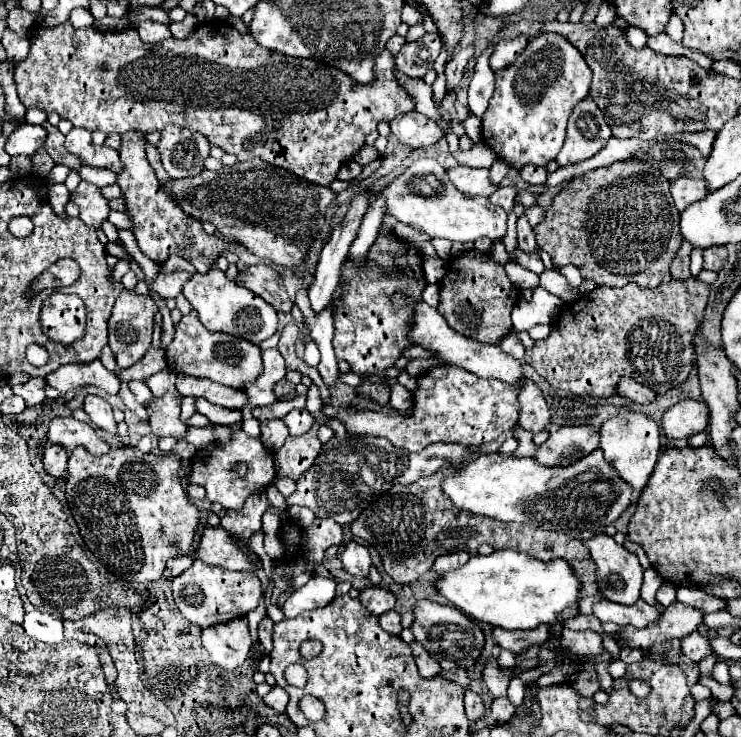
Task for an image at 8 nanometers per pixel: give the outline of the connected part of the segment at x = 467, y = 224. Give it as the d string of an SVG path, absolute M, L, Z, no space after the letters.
M417 159L413 161L405 173L391 179L379 193L369 197L369 205L377 197L385 197L385 215L395 217L397 221L427 233L431 239L449 239L449 241L475 241L479 237L489 237L491 241L499 241L505 237L507 215L501 207L495 207L487 201L487 197L467 197L459 193L455 185L447 179L445 169L435 159Z

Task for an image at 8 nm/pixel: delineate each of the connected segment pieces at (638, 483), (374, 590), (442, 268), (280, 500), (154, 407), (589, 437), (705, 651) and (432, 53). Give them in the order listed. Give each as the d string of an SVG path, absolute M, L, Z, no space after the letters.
M621 411L619 415L611 417L601 427L601 449L603 449L607 463L637 493L643 491L643 487L647 485L647 481L653 473L653 467L655 467L657 457L659 457L659 447L661 447L659 425L643 413Z
M369 587L369 589L363 589L363 591L361 591L359 601L361 601L361 605L363 605L369 613L381 615L381 613L393 609L393 605L395 605L395 595L393 595L389 589L383 589L383 587Z
M423 257L423 277L427 283L439 283L447 271L447 263L439 257Z
M271 483L271 485L267 487L266 494L272 506L281 507L281 509L285 509L285 507L287 507L287 505L285 505L285 503L287 503L287 499L277 491L277 487L274 483Z
M167 393L167 395L159 397L159 399L155 399L147 413L149 413L149 421L151 421L151 431L157 437L169 435L169 437L175 437L177 441L185 439L187 425L179 421L181 405L175 399L175 395Z
M559 427L537 447L535 461L545 467L567 467L599 447L599 433L593 427Z
M697 631L691 633L691 637L685 637L681 641L681 647L683 647L683 655L687 655L695 663L699 663L701 659L705 659L707 655L713 653L713 649L709 645L709 639L703 637L703 635L699 635Z
M425 33L413 43L405 43L395 57L397 69L413 79L423 79L425 73L433 67L441 47L439 33Z

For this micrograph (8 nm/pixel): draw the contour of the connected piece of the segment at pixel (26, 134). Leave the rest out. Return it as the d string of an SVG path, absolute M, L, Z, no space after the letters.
M23 123L19 129L15 129L5 145L5 151L9 155L35 155L39 149L45 147L47 131L41 125L29 125Z

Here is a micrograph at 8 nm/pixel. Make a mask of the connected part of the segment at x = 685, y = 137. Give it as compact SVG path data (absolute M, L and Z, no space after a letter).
M703 131L703 133L677 133L675 139L677 141L683 141L683 143L689 143L689 145L695 145L705 157L711 153L711 145L713 145L713 139L715 139L715 131Z

